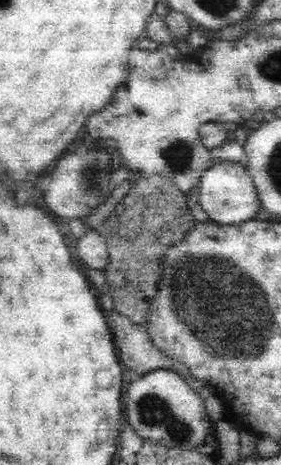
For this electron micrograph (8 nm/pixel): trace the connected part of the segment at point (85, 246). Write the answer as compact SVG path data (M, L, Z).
M93 229L87 230L86 234L77 240L74 250L81 265L89 269L102 271L109 264L105 238Z

